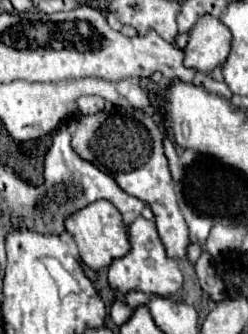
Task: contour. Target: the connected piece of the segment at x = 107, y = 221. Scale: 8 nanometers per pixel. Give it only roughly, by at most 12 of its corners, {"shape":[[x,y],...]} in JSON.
{"shape":[[104,199],[64,227],[94,271],[128,253],[122,215]]}

